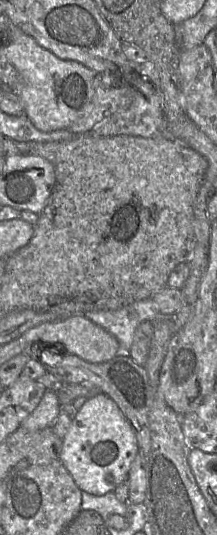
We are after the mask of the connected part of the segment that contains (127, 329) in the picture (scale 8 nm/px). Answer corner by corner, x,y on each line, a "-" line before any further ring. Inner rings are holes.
152,298
136,301
118,310
91,311
84,315
116,337
118,355
129,355
135,330
141,322
153,322
166,316
160,313

